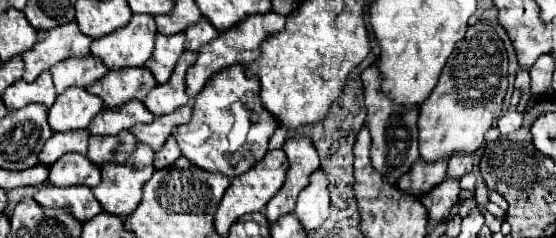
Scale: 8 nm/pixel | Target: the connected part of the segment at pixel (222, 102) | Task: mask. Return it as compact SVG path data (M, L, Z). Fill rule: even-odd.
M239 64L211 76L199 92L199 98L193 100L191 122L173 130L173 138L177 140L183 156L201 170L223 174L229 180L245 174L251 166L263 160L277 122L267 114L267 110L263 110L259 91L259 80L247 78Z

